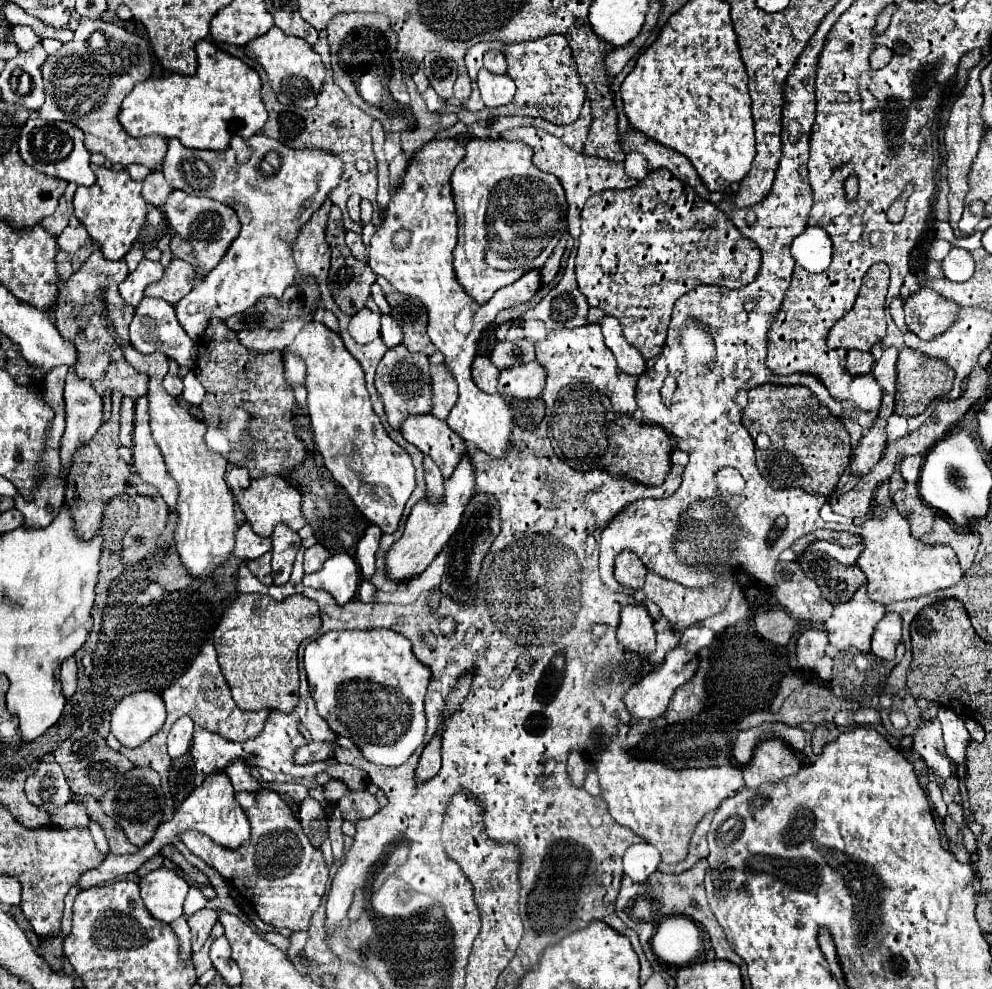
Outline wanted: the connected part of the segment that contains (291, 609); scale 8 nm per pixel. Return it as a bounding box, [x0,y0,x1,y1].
[212,594,320,712]

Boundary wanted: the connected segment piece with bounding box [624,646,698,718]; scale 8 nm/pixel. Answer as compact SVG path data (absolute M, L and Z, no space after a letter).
M682 646L674 648L672 652L666 654L666 660L664 660L664 664L660 666L660 670L650 672L644 680L640 680L636 686L632 686L632 688L628 690L628 696L624 698L626 708L628 708L630 714L636 716L636 718L660 718L660 716L664 716L664 712L666 712L666 708L668 708L668 702L670 702L674 690L680 688L682 684L690 682L692 676L696 674L696 670L698 670L698 656L696 656L696 654L690 654L690 652L688 652L686 648L682 648Z

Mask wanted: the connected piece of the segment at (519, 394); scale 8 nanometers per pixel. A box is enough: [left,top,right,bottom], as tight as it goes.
[500,360,546,398]

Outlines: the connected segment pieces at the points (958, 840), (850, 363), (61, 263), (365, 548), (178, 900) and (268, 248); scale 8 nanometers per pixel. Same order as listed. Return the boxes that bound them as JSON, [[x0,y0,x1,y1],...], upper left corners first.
[[944,802,970,862],[846,350,874,376],[58,250,72,280],[356,526,380,580],[140,868,188,922],[162,134,344,342]]

